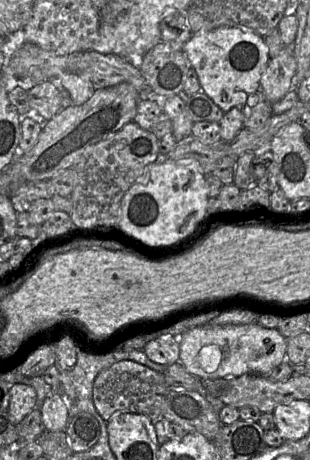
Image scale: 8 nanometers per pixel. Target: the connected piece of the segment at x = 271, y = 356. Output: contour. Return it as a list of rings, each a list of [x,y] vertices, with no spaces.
[[[258,323],[244,325],[206,324],[189,329],[179,337],[179,362],[191,374],[202,381],[238,377],[244,374],[268,375],[272,369],[286,360],[287,339],[278,328],[265,328]]]

